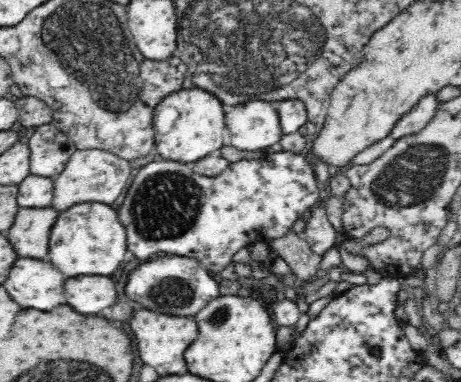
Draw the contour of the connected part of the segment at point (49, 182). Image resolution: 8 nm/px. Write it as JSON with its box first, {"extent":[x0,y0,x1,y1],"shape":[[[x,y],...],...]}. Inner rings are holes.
{"extent":[18,175,54,208],"shape":[[[28,175],[19,184],[18,208],[52,207],[54,178]]]}

